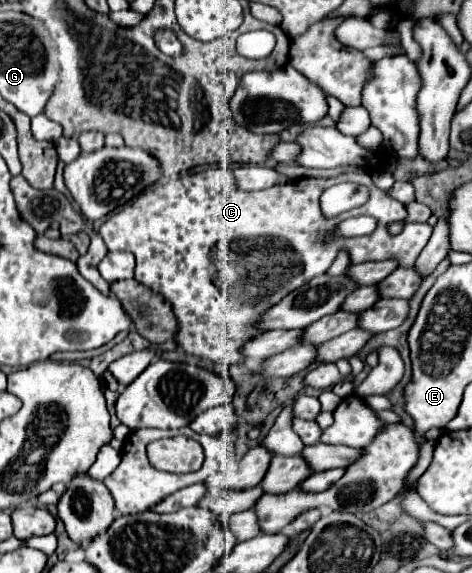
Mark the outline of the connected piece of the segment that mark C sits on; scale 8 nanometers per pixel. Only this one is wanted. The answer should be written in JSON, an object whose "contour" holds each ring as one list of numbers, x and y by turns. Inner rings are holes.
{"contour":[[202,171,202,173,180,175,178,179,150,185,140,195,136,195,128,205,124,205,120,211,110,213,106,221,100,225,98,235,104,239,110,251,134,253,136,257,134,279,146,285,150,291,160,293,172,305,172,311,178,319,178,331,174,339,184,353,190,353,202,359,206,357,222,365,236,365,242,361,240,347,250,337,256,335,256,331,250,329,252,319,256,319,262,309,268,309,270,305,286,297,286,293,298,289,300,285,304,285,306,281,318,275,324,275,342,249,348,250,351,264,396,259,398,267,406,267,406,269,414,267,416,257,426,247,432,235,432,227,428,223,410,223,406,221,406,215,408,215,406,207,400,201,388,197,386,191,378,189,368,173,340,173,334,179,296,179,296,181,274,185,262,191,242,193,240,189,234,189,234,187,224,189,224,185,216,189,212,181,206,181,206,171],[342,181,366,185,370,189,370,199,362,207,356,207,348,213,340,213,336,217,324,217,320,209,320,195,328,187,342,183],[354,215,374,217,378,223,374,233,352,239,336,239,332,243,316,241,318,233,330,231,338,221,346,217,354,217],[390,221,404,221,404,231,394,237,388,235,386,225],[220,273,226,275,224,281,220,281]]}

